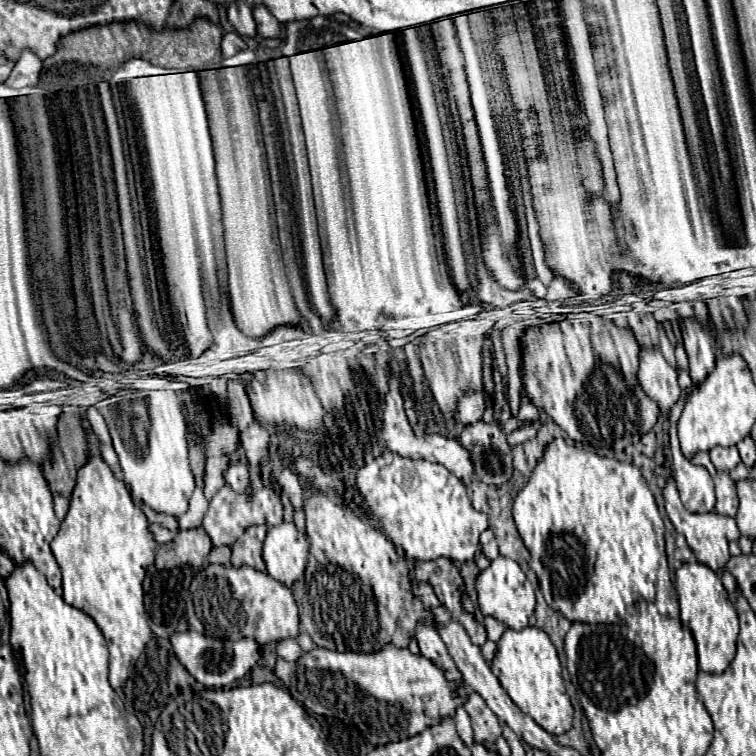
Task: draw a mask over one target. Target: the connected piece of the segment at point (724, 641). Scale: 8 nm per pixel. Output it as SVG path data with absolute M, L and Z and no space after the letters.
M686 562L676 570L676 592L680 598L680 616L688 622L698 648L698 668L706 674L722 674L736 654L738 616L720 578L700 562Z

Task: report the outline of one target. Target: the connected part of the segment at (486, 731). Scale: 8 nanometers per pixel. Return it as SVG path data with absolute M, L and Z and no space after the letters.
M470 692L464 710L468 712L468 716L470 716L470 720L472 720L474 740L476 740L476 742L492 744L492 742L496 742L496 740L500 738L498 716L488 708L488 704L484 702L484 698L480 698L480 694Z

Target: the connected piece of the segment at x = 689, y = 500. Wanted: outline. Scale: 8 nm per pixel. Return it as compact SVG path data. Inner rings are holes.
M682 370L678 374L678 382L682 386L682 396L680 396L680 402L676 402L676 406L672 406L670 410L670 426L668 426L674 480L678 484L682 504L688 512L698 512L698 514L712 512L716 498L714 498L714 484L708 470L702 466L692 466L680 452L677 423L684 408L684 396L692 388L688 370Z

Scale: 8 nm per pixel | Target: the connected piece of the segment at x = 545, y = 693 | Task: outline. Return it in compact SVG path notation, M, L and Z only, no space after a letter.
M526 626L522 630L506 630L498 642L498 652L492 660L492 672L500 680L506 694L512 702L538 726L546 732L560 736L572 728L574 708L570 704L570 696L566 694L562 680L562 666L556 654L556 648L550 636L534 626Z

